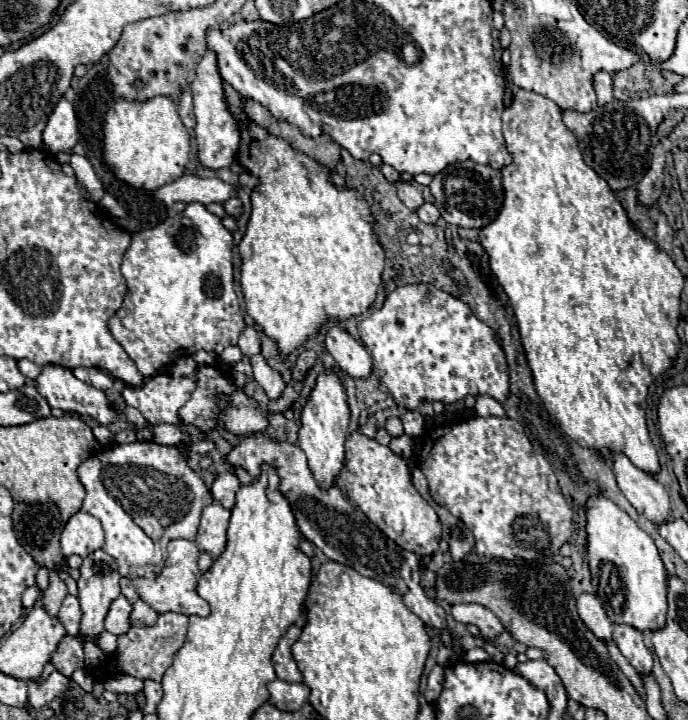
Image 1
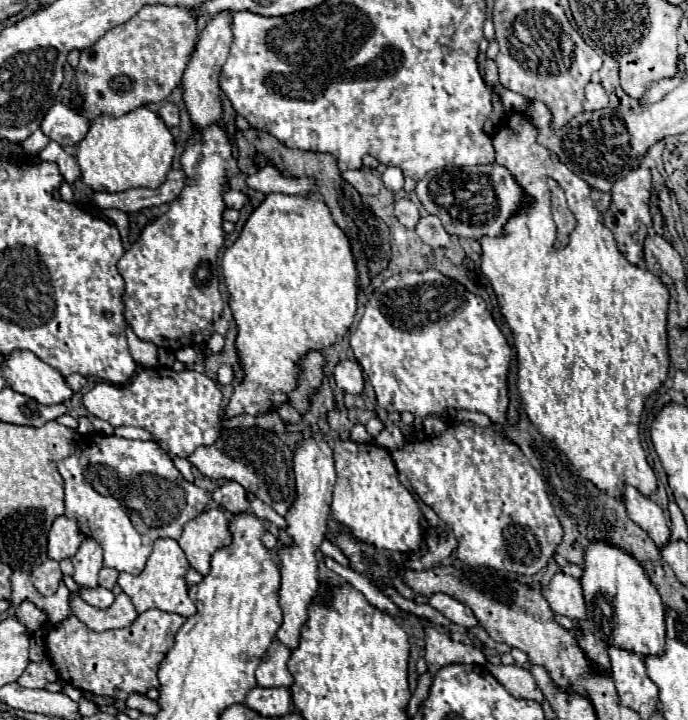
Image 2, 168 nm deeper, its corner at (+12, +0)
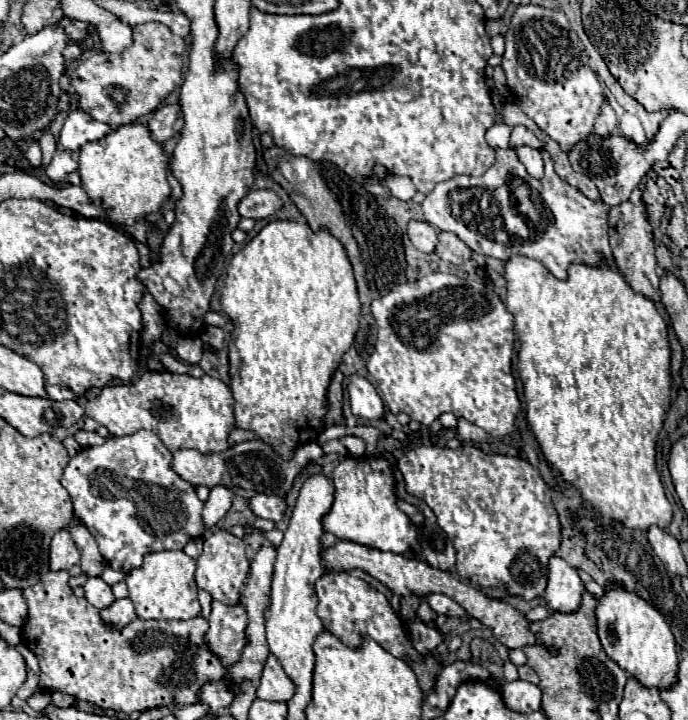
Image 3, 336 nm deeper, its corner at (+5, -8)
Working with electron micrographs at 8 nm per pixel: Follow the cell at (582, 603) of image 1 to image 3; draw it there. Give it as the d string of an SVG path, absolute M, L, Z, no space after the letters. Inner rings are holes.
M561 557L549 559L549 575L547 575L547 589L545 589L545 601L549 609L573 613L581 605L581 595L585 591L583 581L577 575L577 569L571 567Z

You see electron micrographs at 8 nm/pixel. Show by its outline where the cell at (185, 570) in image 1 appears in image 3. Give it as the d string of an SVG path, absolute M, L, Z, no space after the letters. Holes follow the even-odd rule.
M161 551L143 557L143 565L127 573L129 599L139 619L193 619L201 613L197 585L193 579L195 561L183 551Z

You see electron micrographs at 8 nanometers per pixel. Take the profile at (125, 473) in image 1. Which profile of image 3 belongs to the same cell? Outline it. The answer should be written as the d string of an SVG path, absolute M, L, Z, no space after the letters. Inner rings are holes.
M135 431L135 435L109 437L103 445L85 447L75 457L71 457L65 467L61 485L69 491L75 517L91 531L97 547L109 567L115 571L129 573L141 567L143 555L165 549L183 549L191 539L203 535L203 501L195 495L195 487L183 481L171 469L171 451L161 443L161 439L151 431Z

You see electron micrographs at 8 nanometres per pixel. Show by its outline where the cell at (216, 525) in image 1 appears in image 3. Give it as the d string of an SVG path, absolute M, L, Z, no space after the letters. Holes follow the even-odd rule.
M215 531L205 539L203 555L197 559L195 583L199 589L207 591L213 599L221 601L223 605L237 605L241 587L249 573L249 559L245 555L245 543L239 537L233 537L227 531Z

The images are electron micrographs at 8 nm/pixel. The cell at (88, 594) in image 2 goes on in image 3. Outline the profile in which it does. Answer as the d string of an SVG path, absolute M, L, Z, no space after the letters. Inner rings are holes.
M91 577L83 585L83 589L85 589L85 599L97 609L105 609L115 601L115 597L111 593L111 587L101 577Z

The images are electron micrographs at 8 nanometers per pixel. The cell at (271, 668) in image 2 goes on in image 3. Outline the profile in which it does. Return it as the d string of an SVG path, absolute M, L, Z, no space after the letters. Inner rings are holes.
M269 655L261 673L261 685L257 689L257 697L265 701L289 701L293 693L295 693L293 681L285 675L275 655Z

